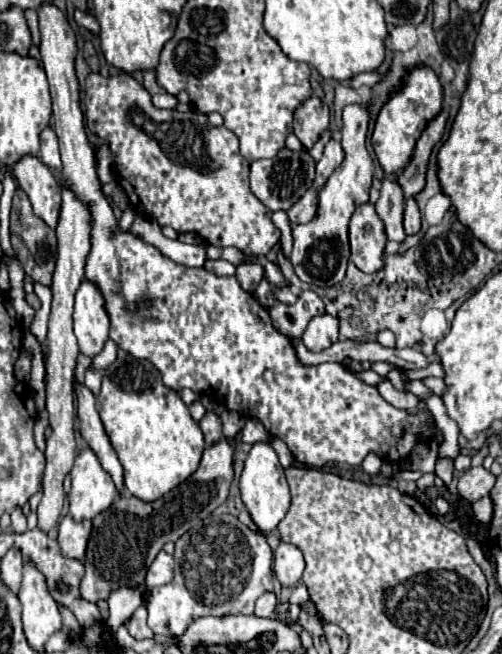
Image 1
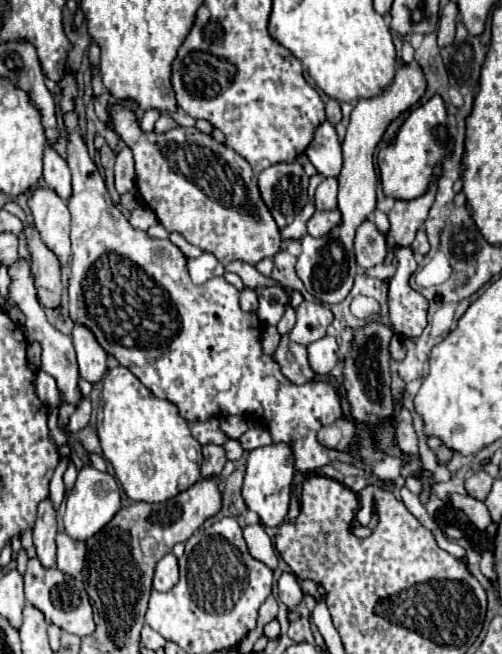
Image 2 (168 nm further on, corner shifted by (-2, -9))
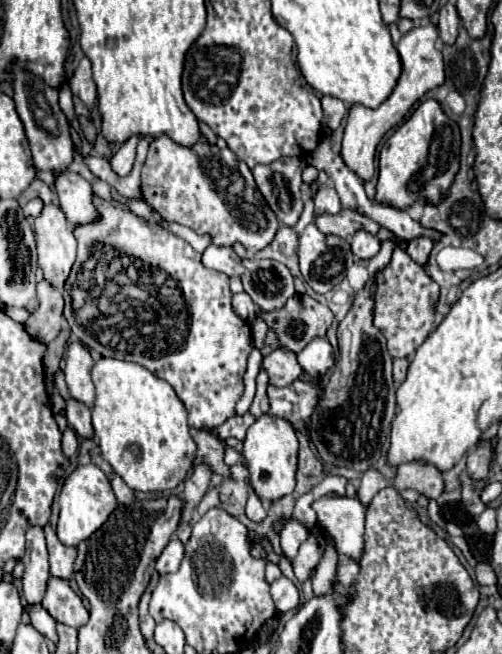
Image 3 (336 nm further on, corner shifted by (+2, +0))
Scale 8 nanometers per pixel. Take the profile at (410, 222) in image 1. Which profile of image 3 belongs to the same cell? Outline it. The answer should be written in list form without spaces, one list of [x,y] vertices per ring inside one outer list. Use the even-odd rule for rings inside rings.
[[[421,238],[421,240],[411,240],[411,242],[409,242],[407,254],[409,254],[419,266],[427,266],[429,256],[431,256],[431,250],[433,250],[433,242]]]

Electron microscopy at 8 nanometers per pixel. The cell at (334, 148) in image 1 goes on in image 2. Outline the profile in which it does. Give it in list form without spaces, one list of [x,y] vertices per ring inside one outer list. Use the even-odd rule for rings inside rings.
[[[325,177],[315,189],[315,207],[317,209],[335,209],[337,207],[337,179]]]

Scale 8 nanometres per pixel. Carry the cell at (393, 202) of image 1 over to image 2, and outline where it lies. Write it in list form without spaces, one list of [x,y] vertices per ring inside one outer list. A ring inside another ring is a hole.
[[[397,245],[393,249],[393,265],[397,267],[389,281],[389,319],[395,333],[417,337],[427,325],[427,299],[413,291],[407,281],[417,269],[411,247]]]

